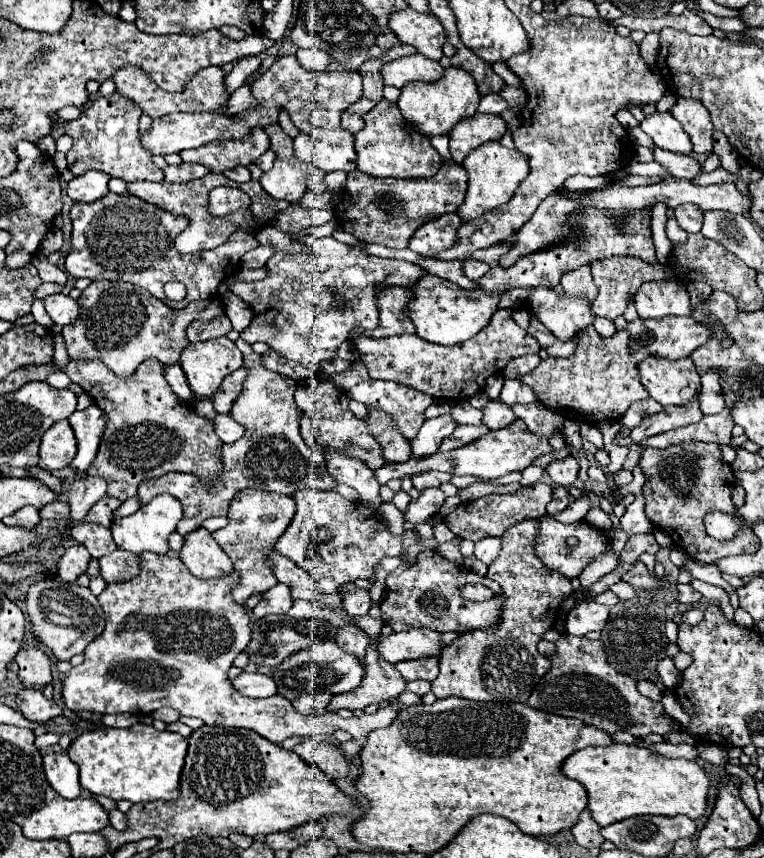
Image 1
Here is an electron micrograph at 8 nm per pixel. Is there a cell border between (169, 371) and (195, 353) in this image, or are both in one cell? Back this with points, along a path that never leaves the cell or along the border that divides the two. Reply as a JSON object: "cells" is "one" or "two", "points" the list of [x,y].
{"cells":"two","points":[[179,362],[180,366],[182,367],[182,370],[184,371],[185,379],[188,381],[189,387],[192,389],[194,396]]}

